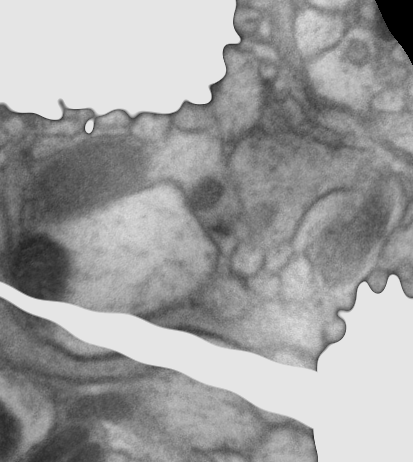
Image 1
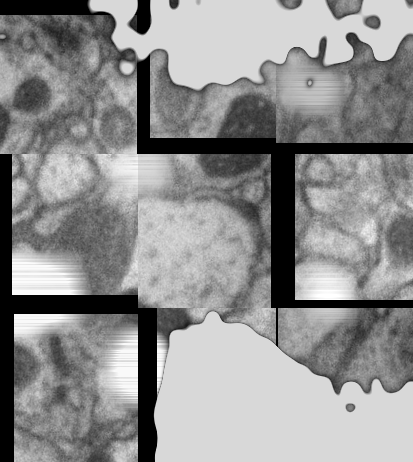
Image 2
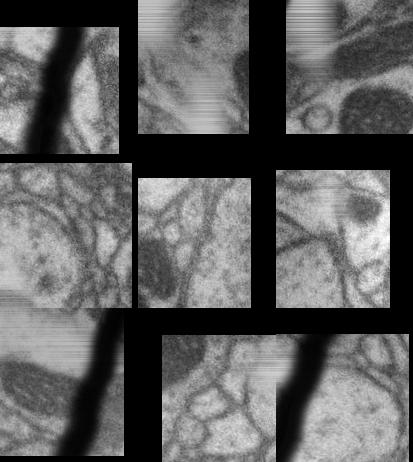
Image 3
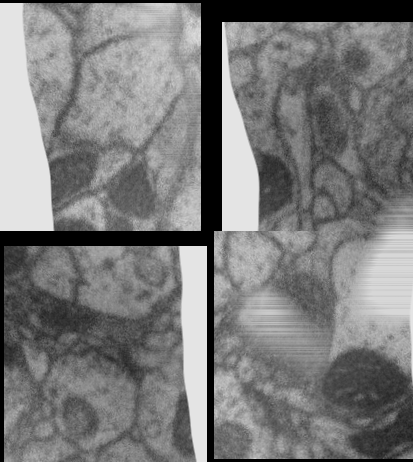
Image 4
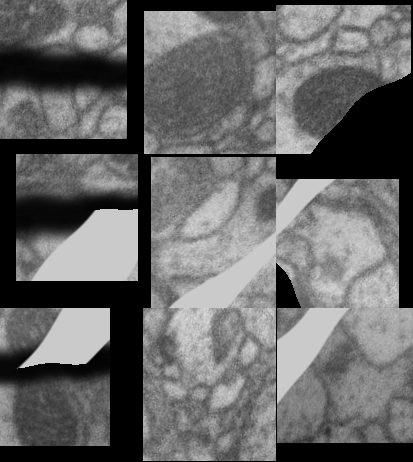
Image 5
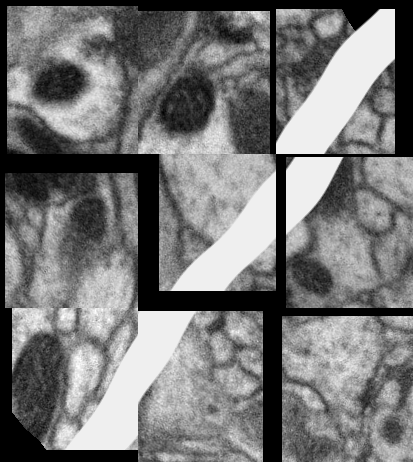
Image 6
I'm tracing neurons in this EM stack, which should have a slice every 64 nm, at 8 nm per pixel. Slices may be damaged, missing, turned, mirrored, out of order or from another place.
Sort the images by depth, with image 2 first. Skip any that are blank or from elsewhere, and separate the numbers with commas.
2, 4, 3, 5, 1, 6

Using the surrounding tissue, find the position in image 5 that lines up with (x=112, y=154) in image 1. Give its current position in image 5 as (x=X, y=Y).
(x=174, y=114)

